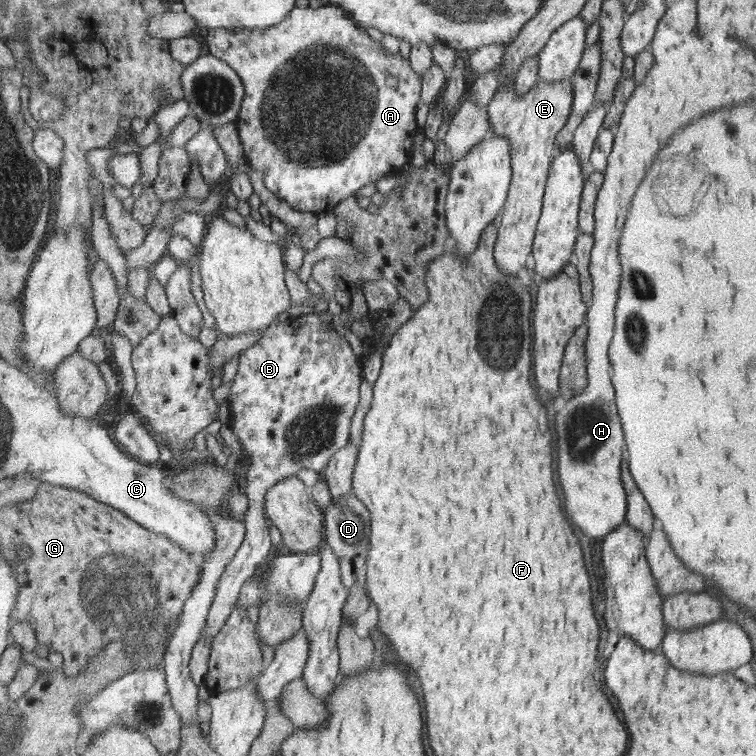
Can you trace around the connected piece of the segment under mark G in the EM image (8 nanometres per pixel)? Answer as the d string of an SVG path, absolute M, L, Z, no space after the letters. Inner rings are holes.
M43 483L39 486L39 492L33 499L23 501L21 506L15 510L17 514L11 518L11 524L15 522L17 526L17 532L25 538L15 538L15 540L7 540L3 542L2 554L4 558L9 562L9 566L16 566L15 576L17 576L17 582L19 582L19 595L17 595L17 607L13 610L12 617L16 622L27 622L33 625L35 629L36 638L42 644L45 644L50 651L60 652L63 656L64 662L62 670L66 672L69 677L77 677L89 664L91 664L91 658L97 656L107 644L115 644L115 642L121 642L121 644L128 645L129 660L131 660L131 673L137 672L138 669L164 669L165 668L165 656L167 656L168 644L171 642L171 636L175 636L175 630L177 625L185 612L185 606L187 602L191 600L191 596L195 594L195 586L199 578L203 576L203 566L195 564L195 560L191 560L191 556L185 553L181 548L177 547L165 534L157 534L151 530L147 530L145 526L141 526L139 522L131 520L125 512L121 512L119 508L113 508L109 504L105 504L100 500L95 500L95 497L89 496L85 492L79 490L71 490L66 487L55 487L50 483ZM21 544L27 544L32 549L32 556L27 560L21 560L18 558L16 552L20 548ZM142 640L145 642L147 648L147 658L143 658L142 651L136 651L136 646L140 646Z

